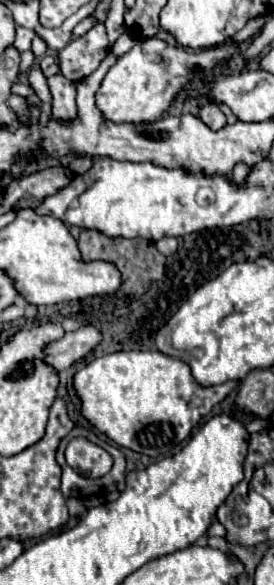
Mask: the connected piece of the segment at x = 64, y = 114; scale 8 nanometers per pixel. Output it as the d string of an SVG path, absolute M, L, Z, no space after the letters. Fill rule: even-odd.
M62 74L48 78L52 100L52 118L60 122L72 122L78 118L76 110L76 84L68 82Z

